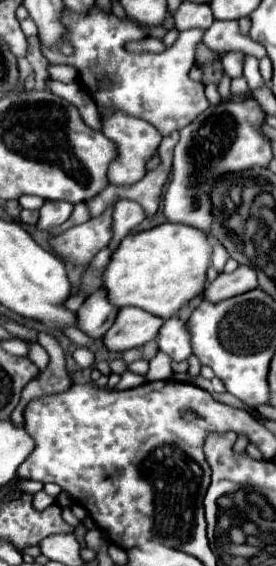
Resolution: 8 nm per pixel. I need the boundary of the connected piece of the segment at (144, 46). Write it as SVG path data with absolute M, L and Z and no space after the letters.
M147 36L140 41L128 43L127 49L131 50L132 52L161 53L166 50L166 47L162 40Z

